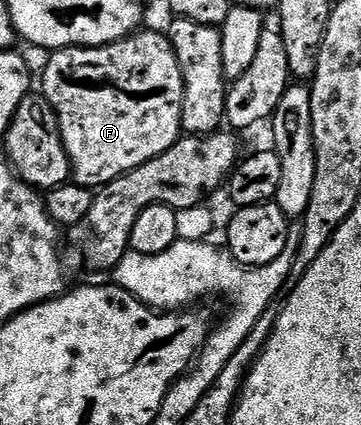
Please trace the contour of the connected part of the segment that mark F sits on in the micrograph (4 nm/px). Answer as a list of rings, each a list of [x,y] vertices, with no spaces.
[[[146,30],[133,34],[131,38],[124,38],[121,42],[112,42],[107,47],[73,46],[66,50],[55,51],[49,57],[52,59],[44,66],[44,87],[42,87],[42,93],[58,116],[62,144],[64,145],[64,150],[68,153],[70,174],[78,186],[87,186],[89,188],[106,186],[118,176],[122,176],[126,172],[130,172],[134,168],[154,160],[159,154],[165,154],[182,137],[180,117],[182,116],[182,100],[184,99],[184,81],[182,80],[182,72],[178,68],[178,56],[170,44],[167,33],[160,32],[160,34],[155,34],[152,30]]]

